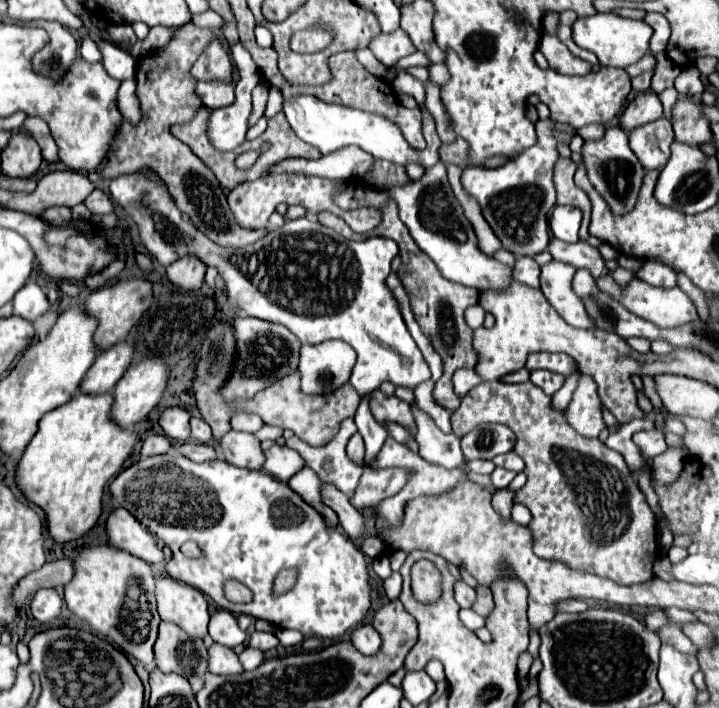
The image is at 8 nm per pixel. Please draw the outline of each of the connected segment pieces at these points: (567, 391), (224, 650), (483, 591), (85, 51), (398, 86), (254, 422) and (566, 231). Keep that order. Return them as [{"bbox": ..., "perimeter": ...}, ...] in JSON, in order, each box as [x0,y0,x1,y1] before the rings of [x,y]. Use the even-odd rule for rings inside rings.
[{"bbox":[553,376,577,410],"perimeter":[[[569,376],[563,384],[563,388],[553,396],[553,410],[565,410],[569,400],[571,400],[571,394],[577,386],[577,376]]]},{"bbox":[207,644,243,674],"perimeter":[[[211,644],[207,648],[207,664],[209,664],[209,672],[213,674],[239,674],[243,672],[243,666],[237,660],[237,654],[221,644]]]},{"bbox":[473,586,493,616],"perimeter":[[[479,586],[479,588],[477,588],[477,600],[475,600],[475,604],[473,604],[473,610],[479,612],[481,616],[487,616],[487,614],[491,612],[491,606],[493,606],[493,600],[491,600],[491,598],[485,598],[485,596],[491,596],[491,590]]]},{"bbox":[81,38,103,64],"perimeter":[[[85,38],[85,42],[81,44],[81,58],[89,64],[103,62],[103,54],[101,54],[101,50],[93,38]]]},{"bbox":[393,70,425,108],"perimeter":[[[399,70],[397,78],[393,82],[393,88],[395,88],[397,94],[409,94],[409,96],[413,96],[417,100],[419,108],[425,108],[425,86],[419,80],[415,80],[413,76],[409,76],[403,70]]]},{"bbox":[231,412,263,432],"perimeter":[[[235,412],[231,416],[231,426],[235,430],[241,430],[241,432],[257,432],[261,426],[263,426],[263,420],[257,418],[255,414],[249,414],[249,412]]]},{"bbox":[549,206,581,242],"perimeter":[[[555,206],[549,228],[555,238],[563,242],[577,242],[581,226],[581,210],[575,206]]]}]

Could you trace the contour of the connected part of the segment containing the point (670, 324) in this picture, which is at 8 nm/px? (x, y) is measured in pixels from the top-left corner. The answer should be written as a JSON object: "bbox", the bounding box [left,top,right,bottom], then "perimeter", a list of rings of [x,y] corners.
{"bbox":[595,272,699,328],"perimeter":[[[607,272],[607,274],[601,276],[601,278],[595,278],[595,286],[597,286],[603,294],[615,298],[615,300],[628,311],[637,314],[637,316],[641,316],[643,320],[653,322],[653,324],[659,326],[659,328],[675,328],[675,326],[681,326],[681,324],[687,324],[687,322],[699,318],[699,316],[697,316],[697,310],[695,310],[695,304],[691,302],[691,298],[689,298],[679,286],[675,286],[675,288],[657,288],[657,286],[651,286],[651,284],[647,284],[647,282],[643,282],[643,280],[634,277],[627,286],[621,288],[621,286],[613,280],[611,272]]]}

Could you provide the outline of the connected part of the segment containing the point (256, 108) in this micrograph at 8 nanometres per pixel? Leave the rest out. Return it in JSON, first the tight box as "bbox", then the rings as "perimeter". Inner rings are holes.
{"bbox":[249,86,267,124],"perimeter":[[[257,86],[253,90],[253,114],[251,114],[251,122],[249,124],[255,124],[261,118],[261,114],[265,112],[265,102],[267,102],[267,88]]]}

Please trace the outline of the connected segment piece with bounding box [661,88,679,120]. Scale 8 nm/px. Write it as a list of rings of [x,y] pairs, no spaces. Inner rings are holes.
[[[669,88],[669,90],[661,92],[661,100],[663,100],[663,108],[665,108],[665,118],[667,118],[667,120],[671,120],[671,108],[675,106],[677,96],[679,96],[679,94],[677,94],[675,88]]]

